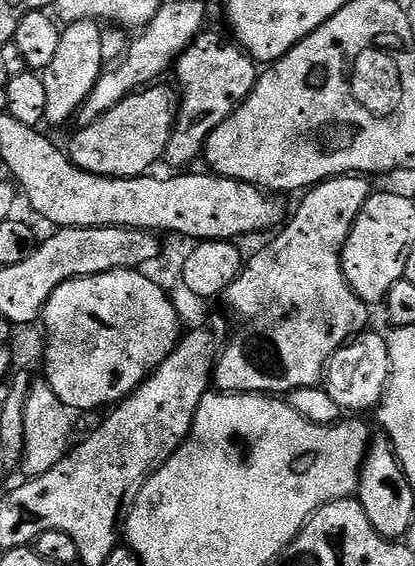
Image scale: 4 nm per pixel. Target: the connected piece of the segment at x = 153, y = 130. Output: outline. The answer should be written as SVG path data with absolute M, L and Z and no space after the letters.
M155 83L134 93L105 111L88 125L76 128L71 141L69 156L73 164L83 172L93 175L126 178L141 177L155 160L162 158L167 151L171 131L175 128L177 112L176 94L171 94L163 83Z

